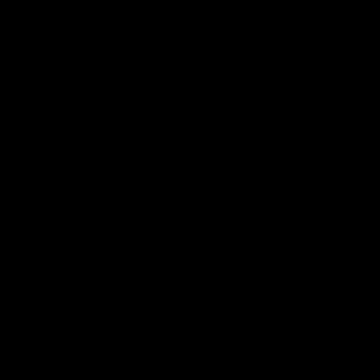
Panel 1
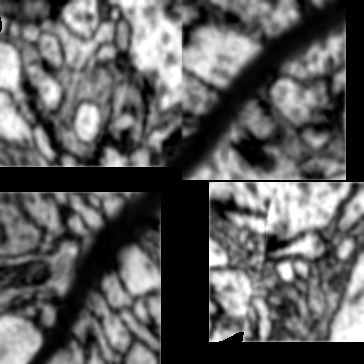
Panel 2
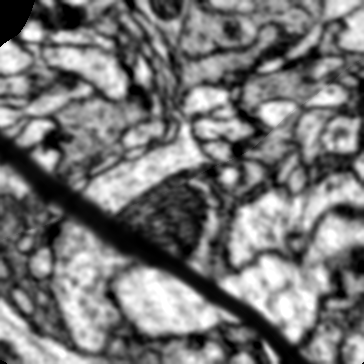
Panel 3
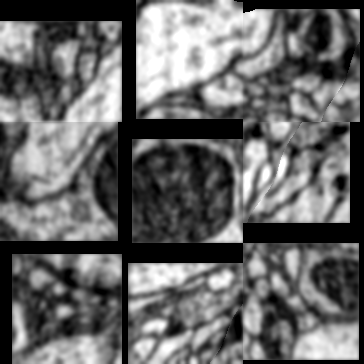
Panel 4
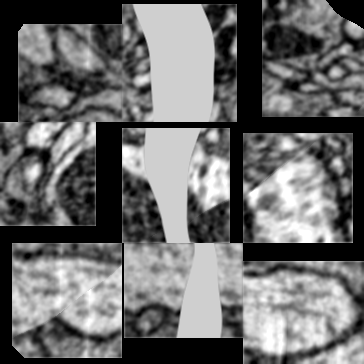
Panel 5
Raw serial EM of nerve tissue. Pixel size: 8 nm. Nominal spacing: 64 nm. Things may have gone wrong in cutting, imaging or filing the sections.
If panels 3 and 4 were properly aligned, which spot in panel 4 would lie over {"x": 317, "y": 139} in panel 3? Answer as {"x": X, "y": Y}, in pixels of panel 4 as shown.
{"x": 297, "y": 96}

